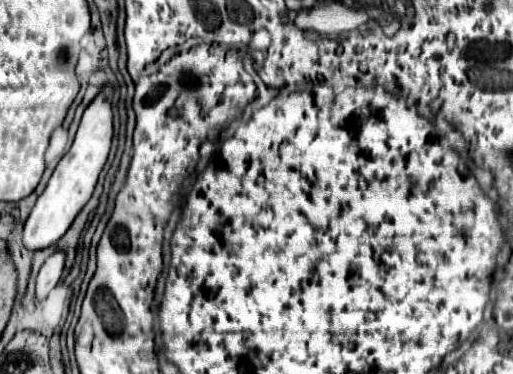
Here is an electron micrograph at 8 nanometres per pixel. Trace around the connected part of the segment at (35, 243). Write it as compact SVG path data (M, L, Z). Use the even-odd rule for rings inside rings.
M98 94L88 108L84 110L80 128L76 132L74 144L68 150L68 154L58 162L46 190L40 194L36 206L32 208L30 218L26 220L24 226L24 246L30 250L40 250L50 244L56 244L62 234L70 228L78 212L86 206L90 200L94 186L98 182L98 176L108 160L110 146L112 146L112 136L114 136L114 122L112 122L112 104L104 94Z

